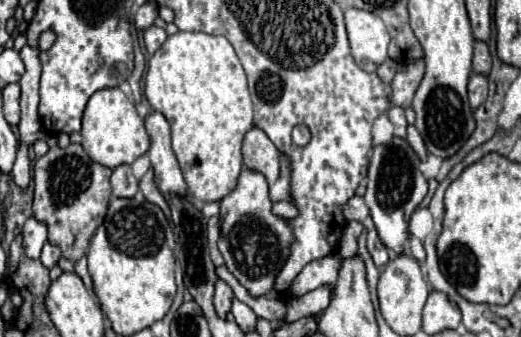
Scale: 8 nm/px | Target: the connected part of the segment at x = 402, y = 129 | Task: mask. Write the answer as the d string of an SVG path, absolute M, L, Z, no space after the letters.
M391 106L391 108L389 108L389 112L387 112L387 116L389 116L389 120L391 120L391 122L393 122L393 126L395 126L395 136L405 138L405 134L407 134L405 110L403 110L403 108L399 108L399 106Z

